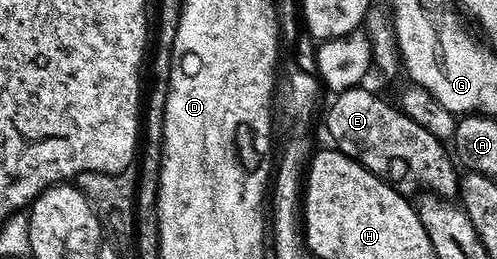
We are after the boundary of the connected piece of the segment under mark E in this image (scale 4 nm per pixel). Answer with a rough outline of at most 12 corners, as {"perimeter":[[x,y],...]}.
{"perimeter":[[365,87],[328,109],[335,148],[399,193],[452,199],[441,138]]}

